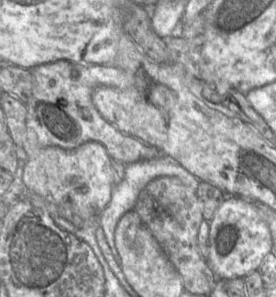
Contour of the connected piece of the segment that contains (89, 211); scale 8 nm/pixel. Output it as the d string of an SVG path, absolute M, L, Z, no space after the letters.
M86 142L73 150L57 146L43 148L23 166L25 191L40 195L56 204L70 202L73 211L82 219L98 217L108 205L113 190L112 159L99 142Z

